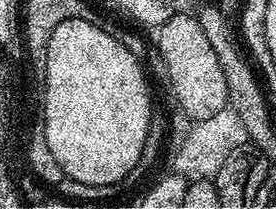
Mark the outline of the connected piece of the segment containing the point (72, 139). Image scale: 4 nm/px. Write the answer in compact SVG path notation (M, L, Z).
M81 18L62 20L54 28L54 36L50 36L42 81L46 144L54 154L57 167L82 184L116 186L123 178L127 179L140 163L148 131L154 125L148 82L135 52L96 22Z

